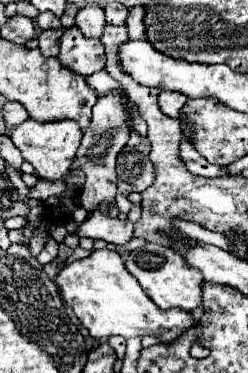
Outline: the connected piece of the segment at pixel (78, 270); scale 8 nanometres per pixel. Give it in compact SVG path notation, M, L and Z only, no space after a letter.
M108 248L94 250L92 256L76 260L62 268L56 278L56 286L62 290L62 298L74 310L84 328L88 328L92 338L104 336L156 336L162 344L172 344L190 328L196 328L196 322L190 312L182 308L162 310L158 308L140 288L138 280L126 270L122 256Z

